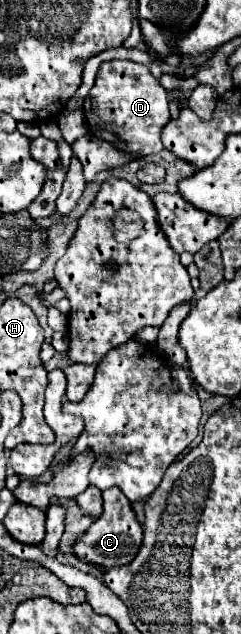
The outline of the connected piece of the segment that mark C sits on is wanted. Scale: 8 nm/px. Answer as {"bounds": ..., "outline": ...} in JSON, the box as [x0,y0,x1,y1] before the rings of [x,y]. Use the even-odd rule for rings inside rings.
{"bounds":[72,487,144,569],"outline":[[[112,487],[110,491],[102,493],[104,497],[104,513],[98,521],[94,521],[84,535],[74,543],[72,553],[92,565],[102,565],[106,569],[120,567],[132,563],[132,559],[138,555],[144,539],[144,525],[138,521],[132,503],[118,491],[118,487]]]}

